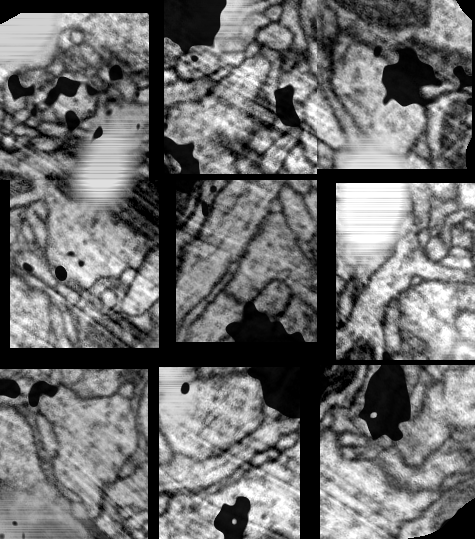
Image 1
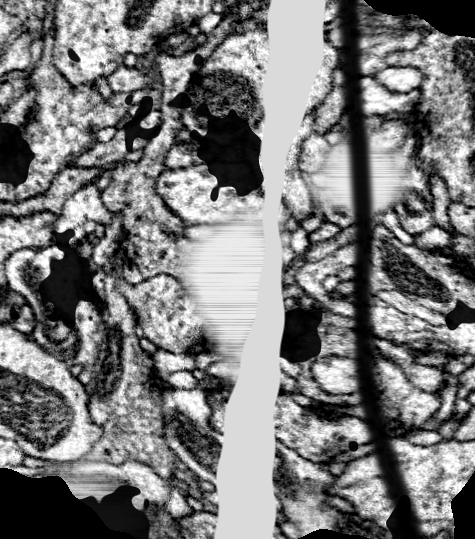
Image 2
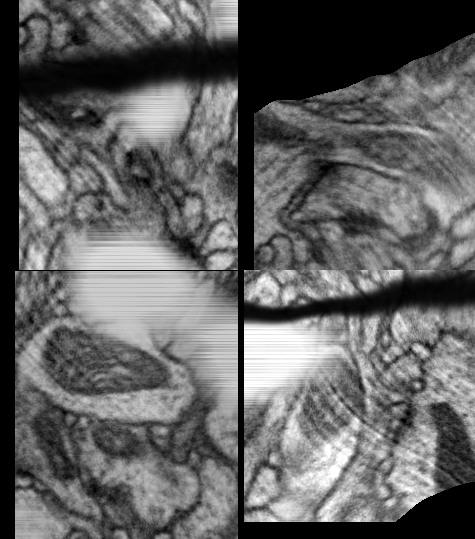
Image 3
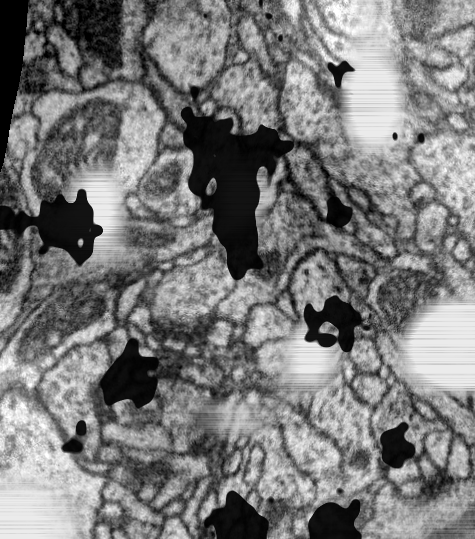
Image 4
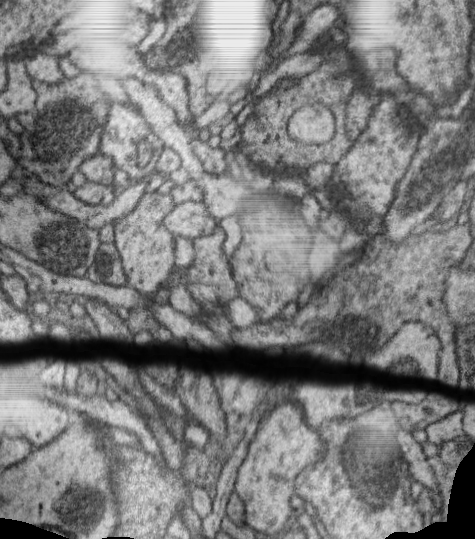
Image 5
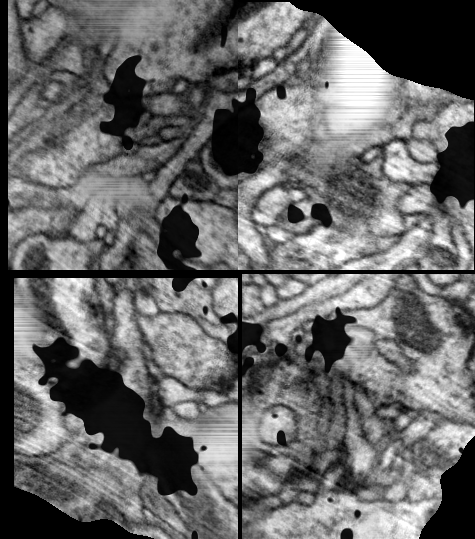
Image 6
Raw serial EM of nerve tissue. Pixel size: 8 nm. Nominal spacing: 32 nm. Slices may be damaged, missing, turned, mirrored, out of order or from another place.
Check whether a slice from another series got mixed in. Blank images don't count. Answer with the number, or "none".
1

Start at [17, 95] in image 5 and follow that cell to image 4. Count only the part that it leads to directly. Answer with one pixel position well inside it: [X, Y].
[436, 444]

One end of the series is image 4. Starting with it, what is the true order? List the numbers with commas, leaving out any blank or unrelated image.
4, 3, 2, 6, 5

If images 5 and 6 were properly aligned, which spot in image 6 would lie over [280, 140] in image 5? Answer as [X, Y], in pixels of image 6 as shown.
[276, 397]

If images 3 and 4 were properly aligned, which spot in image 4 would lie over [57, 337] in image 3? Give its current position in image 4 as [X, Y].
[37, 179]

